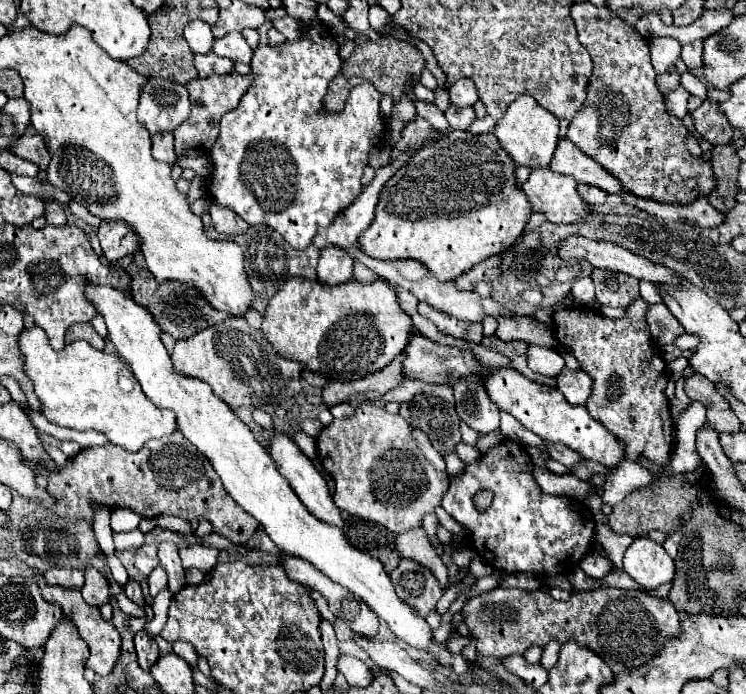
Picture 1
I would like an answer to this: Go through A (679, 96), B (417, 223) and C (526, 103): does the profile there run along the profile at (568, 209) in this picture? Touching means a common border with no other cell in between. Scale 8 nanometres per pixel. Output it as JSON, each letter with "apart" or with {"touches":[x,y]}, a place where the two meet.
{"A":"apart","B":{"touches":[526,197]},"C":{"touches":[539,167]}}

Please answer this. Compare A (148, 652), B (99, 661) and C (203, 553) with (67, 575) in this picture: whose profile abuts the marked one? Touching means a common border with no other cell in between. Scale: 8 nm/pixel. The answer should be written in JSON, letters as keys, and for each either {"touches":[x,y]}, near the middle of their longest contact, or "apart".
{"A":"apart","B":{"touches":[58,585]},"C":"apart"}

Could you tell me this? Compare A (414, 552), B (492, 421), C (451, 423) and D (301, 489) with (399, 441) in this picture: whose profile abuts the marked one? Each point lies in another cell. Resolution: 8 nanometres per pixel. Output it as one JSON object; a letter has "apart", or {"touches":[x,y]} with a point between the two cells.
{"A":{"touches":[409,530]},"B":"apart","C":{"touches":[421,431]},"D":{"touches":[335,503]}}

